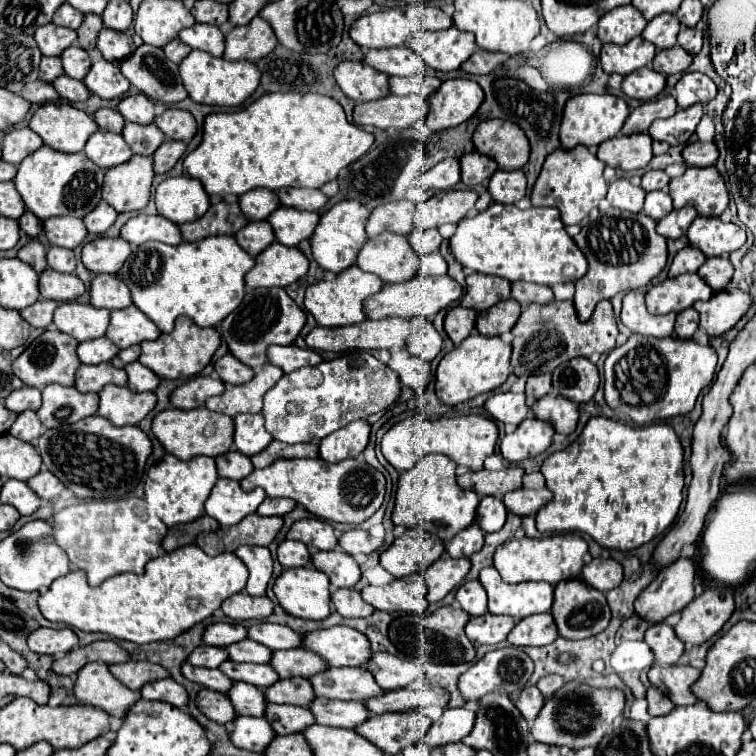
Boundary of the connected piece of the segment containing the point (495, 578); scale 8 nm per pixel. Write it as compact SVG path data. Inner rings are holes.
M494 567L480 571L480 583L488 593L488 611L494 615L510 615L514 621L522 621L528 615L546 613L552 607L554 587L546 583L508 585Z

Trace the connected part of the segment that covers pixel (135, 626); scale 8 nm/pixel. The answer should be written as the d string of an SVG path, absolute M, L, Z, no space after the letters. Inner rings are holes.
M186 545L172 553L164 553L152 559L146 565L144 575L134 575L134 573L114 575L98 587L90 587L86 583L84 571L72 571L64 575L62 579L58 579L56 583L52 583L48 591L40 595L38 605L40 605L42 615L52 623L64 623L80 631L98 631L98 633L106 633L116 639L126 639L126 641L144 645L152 641L174 639L182 631L188 631L196 623L204 621L222 605L224 599L228 599L234 593L244 591L246 579L248 579L248 571L246 567L242 567L242 561L234 553L222 553L218 557L210 557L198 545ZM192 599L196 599L196 609L192 609L190 605Z

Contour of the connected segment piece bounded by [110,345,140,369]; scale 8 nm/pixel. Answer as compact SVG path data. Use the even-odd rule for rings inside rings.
M132 345L130 349L122 349L110 363L118 369L124 369L128 363L134 363L140 357L140 345Z

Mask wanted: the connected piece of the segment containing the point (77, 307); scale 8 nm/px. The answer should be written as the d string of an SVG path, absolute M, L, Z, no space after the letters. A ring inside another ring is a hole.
M78 301L60 303L54 311L54 325L58 331L74 337L78 343L102 337L108 329L108 315L106 309L96 309L90 303L82 305Z

